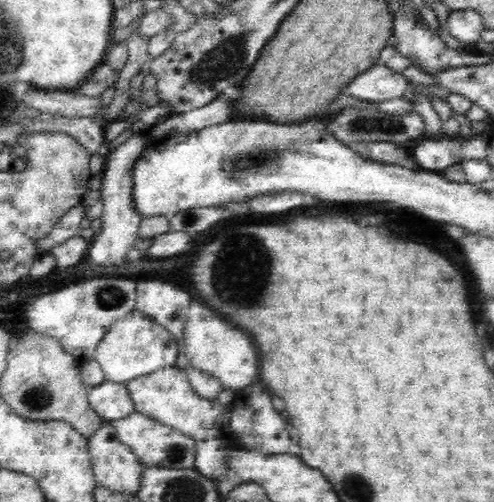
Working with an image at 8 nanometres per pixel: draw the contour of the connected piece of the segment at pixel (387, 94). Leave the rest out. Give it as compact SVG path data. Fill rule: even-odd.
M373 65L355 79L349 86L353 97L376 103L403 99L409 83L403 73L393 72L385 65Z

